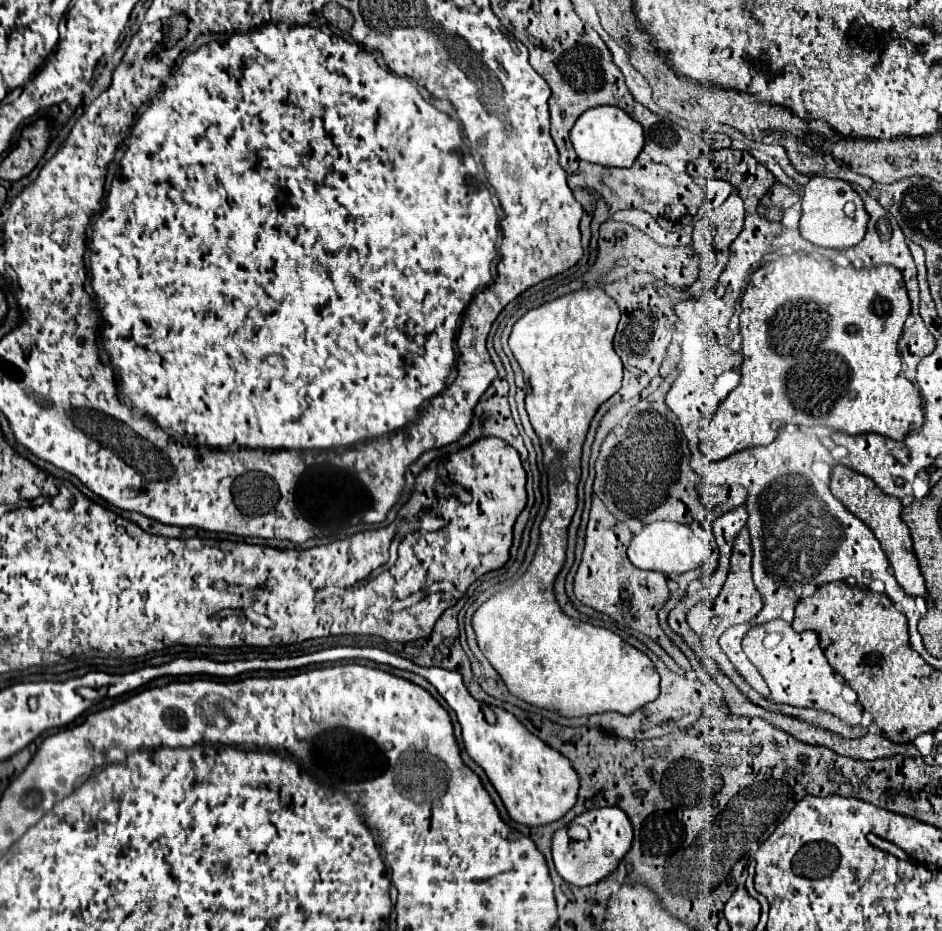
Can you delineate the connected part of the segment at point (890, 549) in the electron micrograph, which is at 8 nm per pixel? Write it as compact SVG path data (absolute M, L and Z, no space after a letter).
M841 463L835 465L835 469L831 473L831 493L875 533L877 541L881 543L881 547L883 547L893 571L895 571L897 583L909 595L925 595L925 579L919 571L919 563L917 563L917 557L915 557L913 547L911 547L909 529L901 519L901 511L903 511L901 501L897 497L883 493L869 477L865 477L865 475L857 473Z

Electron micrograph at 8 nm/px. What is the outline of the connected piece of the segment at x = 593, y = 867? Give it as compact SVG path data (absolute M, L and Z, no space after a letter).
M617 807L585 811L585 813L577 815L573 819L573 823L587 827L589 841L573 841L567 835L567 827L561 827L559 831L555 831L553 839L551 839L555 869L571 885L577 885L577 887L593 885L593 883L601 881L603 877L607 877L617 867L621 857L629 851L631 839L633 839L633 827L631 827L627 815Z

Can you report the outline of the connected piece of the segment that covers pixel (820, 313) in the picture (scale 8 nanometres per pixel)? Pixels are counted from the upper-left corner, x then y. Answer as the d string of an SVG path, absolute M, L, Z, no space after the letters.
M777 255L775 259L765 261L751 277L749 285L745 289L745 295L741 297L741 337L743 337L743 365L741 365L741 383L737 389L733 389L717 407L709 427L705 429L705 437L701 441L701 451L709 461L719 461L725 459L737 451L751 449L751 447L761 447L769 445L775 437L777 431L773 431L773 423L777 421L779 425L825 425L835 431L843 431L849 435L861 435L861 433L879 433L883 437L889 437L893 441L903 441L905 435L911 431L911 425L919 429L923 425L923 397L919 395L917 387L905 377L903 373L903 363L901 355L897 351L897 341L903 331L903 323L909 317L909 297L905 289L905 281L901 271L893 265L879 265L873 269L855 269L853 265L849 267L839 267L837 263L829 259L815 259L809 255Z

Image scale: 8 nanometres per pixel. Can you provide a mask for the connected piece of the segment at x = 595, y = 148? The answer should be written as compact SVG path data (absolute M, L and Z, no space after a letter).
M611 105L593 107L585 111L571 129L571 143L579 159L603 167L631 167L645 145L643 127L635 119L631 119L623 109Z

